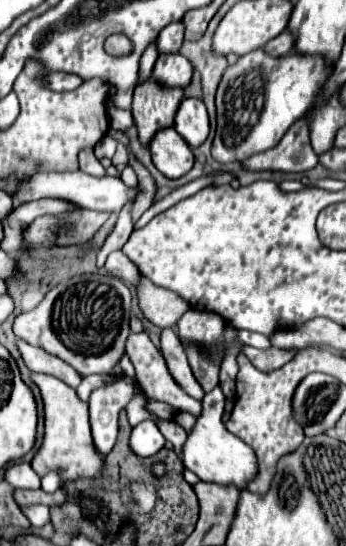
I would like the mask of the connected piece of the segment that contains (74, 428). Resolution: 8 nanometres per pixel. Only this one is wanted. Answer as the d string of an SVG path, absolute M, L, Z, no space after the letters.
M33 373L31 379L41 389L41 397L43 397L43 405L45 405L45 439L31 461L31 467L35 469L35 473L39 477L43 477L49 471L59 471L61 487L67 481L99 477L99 473L103 473L105 455L101 455L95 449L95 443L91 437L89 405L79 399L75 389L71 389L67 383L59 381L57 377Z

